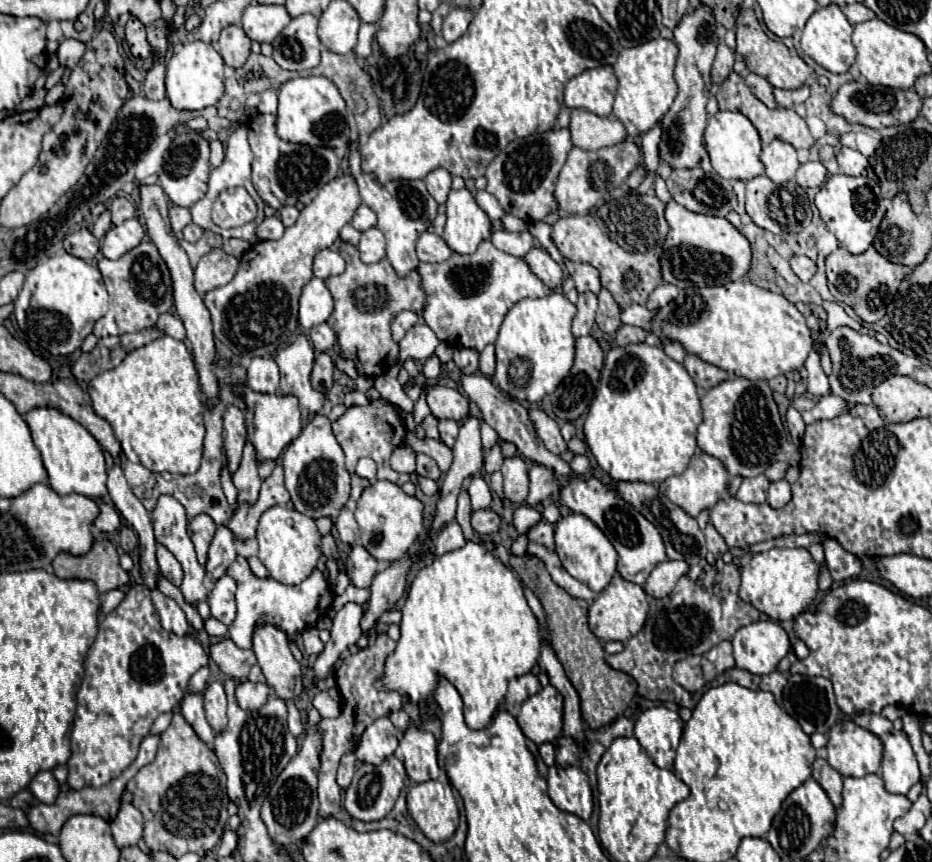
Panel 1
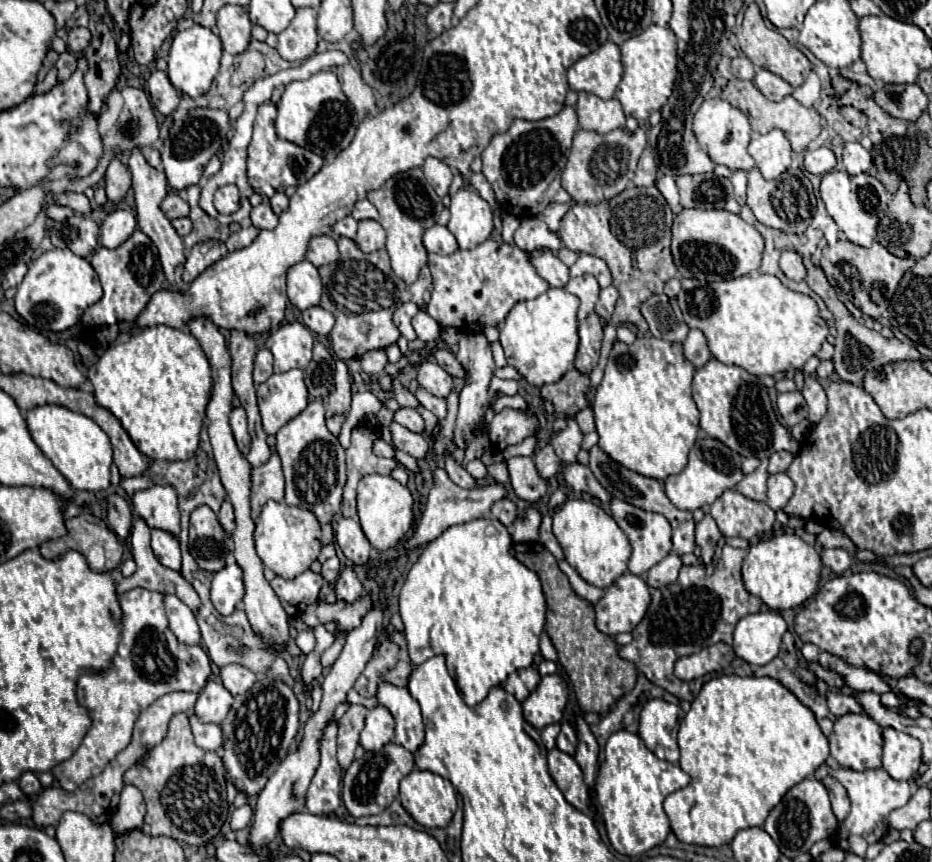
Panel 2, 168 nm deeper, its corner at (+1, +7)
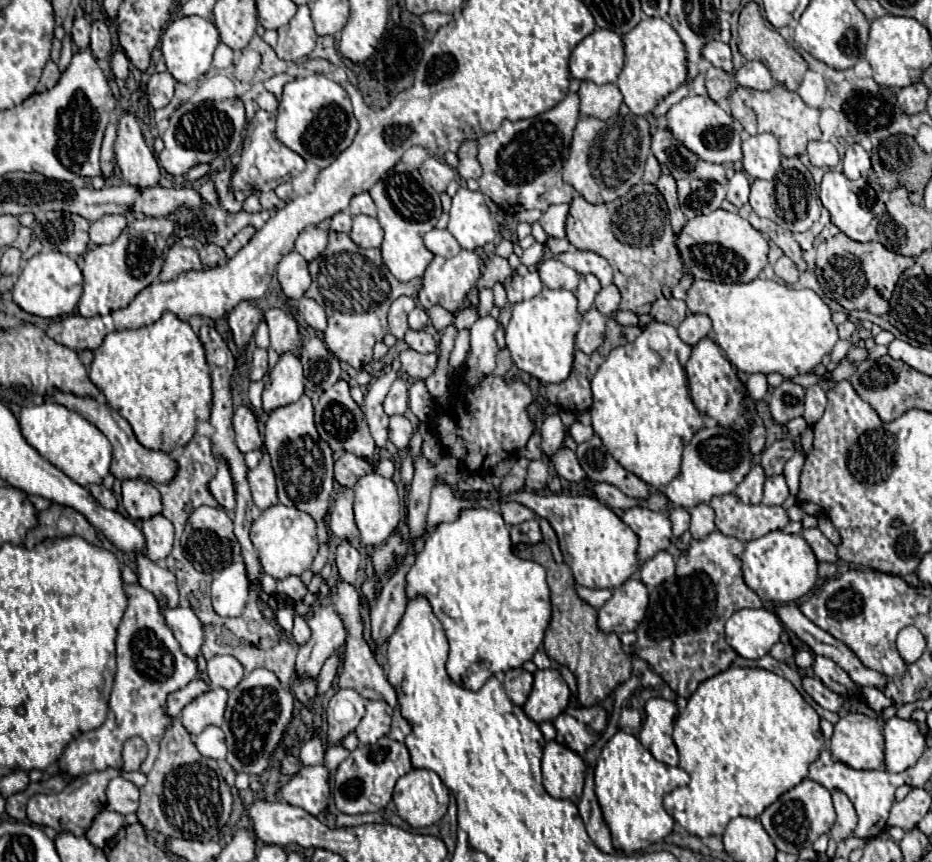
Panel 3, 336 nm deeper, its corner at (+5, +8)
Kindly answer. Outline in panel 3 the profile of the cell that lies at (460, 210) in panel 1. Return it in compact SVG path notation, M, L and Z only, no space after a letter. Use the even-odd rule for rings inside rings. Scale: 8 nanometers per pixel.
M460 187L452 197L448 231L462 249L478 249L496 239L496 221L480 191Z

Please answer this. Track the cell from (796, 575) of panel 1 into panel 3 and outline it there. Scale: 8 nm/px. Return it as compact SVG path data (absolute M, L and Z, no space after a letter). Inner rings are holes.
M770 531L764 537L748 541L742 555L742 571L746 585L754 589L762 601L772 603L790 603L802 599L814 589L818 579L816 557L810 545L802 539L802 535L790 535L784 531Z

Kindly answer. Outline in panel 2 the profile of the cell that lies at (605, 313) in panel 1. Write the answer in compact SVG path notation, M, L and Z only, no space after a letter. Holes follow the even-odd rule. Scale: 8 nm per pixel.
M608 286L608 288L602 288L600 290L600 298L596 302L596 314L600 318L604 318L606 322L610 322L610 316L614 312L614 306L616 306L616 300L618 300L618 290L614 286Z

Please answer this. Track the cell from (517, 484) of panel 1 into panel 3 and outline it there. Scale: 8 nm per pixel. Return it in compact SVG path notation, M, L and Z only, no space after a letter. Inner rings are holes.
M532 461L528 467L528 477L526 485L532 491L544 491L548 483L548 467L542 461Z

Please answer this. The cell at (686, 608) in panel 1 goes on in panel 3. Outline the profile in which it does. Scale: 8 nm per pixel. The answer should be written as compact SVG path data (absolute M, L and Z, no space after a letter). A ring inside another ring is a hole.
M718 529L706 539L692 539L690 547L680 555L678 561L682 563L676 563L676 575L664 593L656 593L656 589L650 593L648 613L636 629L638 643L634 653L646 659L654 673L682 697L692 695L692 683L698 685L708 679L702 677L704 673L700 671L702 659L706 659L706 655L712 657L728 645L724 639L724 623L728 617L744 607L762 607L760 597L742 579L742 553L744 543Z

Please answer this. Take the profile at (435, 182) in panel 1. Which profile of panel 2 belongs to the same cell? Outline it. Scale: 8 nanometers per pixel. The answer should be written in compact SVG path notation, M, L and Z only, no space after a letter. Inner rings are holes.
M426 158L422 170L426 174L426 180L434 186L436 194L438 196L446 196L448 188L450 188L450 182L452 182L450 168L442 160L438 160L438 158Z

